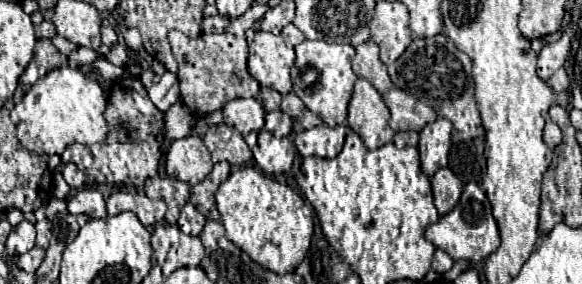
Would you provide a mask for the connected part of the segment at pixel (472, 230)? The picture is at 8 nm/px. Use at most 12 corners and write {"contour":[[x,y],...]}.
{"contour":[[478,183],[426,239],[454,261],[482,261],[500,245]]}

